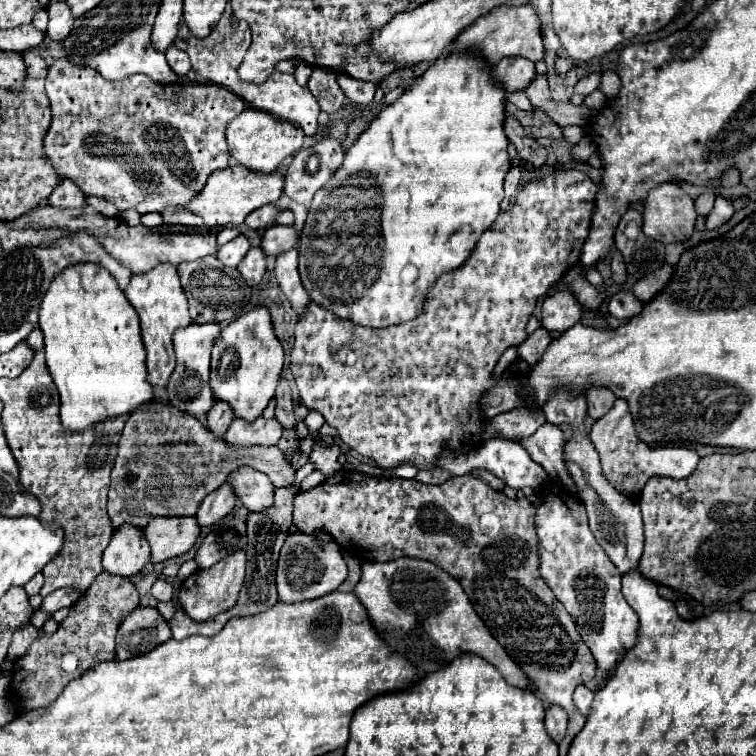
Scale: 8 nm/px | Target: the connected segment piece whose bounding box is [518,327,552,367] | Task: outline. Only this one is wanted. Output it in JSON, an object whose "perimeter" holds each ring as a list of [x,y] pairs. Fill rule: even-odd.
{"perimeter":[[[538,327],[532,335],[526,337],[526,341],[522,345],[518,345],[518,357],[524,359],[532,367],[538,361],[538,357],[542,357],[550,339],[552,339],[550,333],[544,327]]]}

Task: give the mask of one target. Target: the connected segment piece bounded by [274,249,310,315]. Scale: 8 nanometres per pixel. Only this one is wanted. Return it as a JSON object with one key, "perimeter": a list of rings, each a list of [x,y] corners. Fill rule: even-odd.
{"perimeter":[[[290,249],[276,257],[274,275],[280,283],[280,289],[290,299],[296,315],[302,315],[302,309],[306,309],[310,297],[300,281],[300,275],[298,275],[298,251],[296,249]]]}

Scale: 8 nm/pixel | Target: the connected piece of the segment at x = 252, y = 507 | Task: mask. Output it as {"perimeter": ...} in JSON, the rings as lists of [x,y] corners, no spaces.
{"perimeter":[[[240,467],[230,473],[230,481],[248,511],[260,513],[274,505],[274,485],[264,473],[252,467]]]}

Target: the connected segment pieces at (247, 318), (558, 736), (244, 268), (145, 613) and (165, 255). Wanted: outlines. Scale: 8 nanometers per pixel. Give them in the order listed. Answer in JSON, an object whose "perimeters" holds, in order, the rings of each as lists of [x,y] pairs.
{"perimeters":[[[[256,307],[222,329],[222,337],[212,349],[210,387],[216,401],[230,405],[234,417],[256,421],[274,397],[284,365],[284,349],[274,335],[270,313],[266,307]]],[[[550,705],[550,707],[546,709],[544,725],[546,725],[548,735],[550,735],[556,743],[560,743],[560,741],[564,739],[564,735],[566,735],[566,725],[568,725],[568,721],[566,721],[566,711],[564,711],[562,707],[558,707],[558,705]]],[[[252,247],[250,253],[244,257],[244,261],[238,265],[238,271],[242,273],[244,281],[250,287],[256,287],[266,273],[266,255],[264,255],[264,251],[260,247]]],[[[138,607],[120,625],[116,635],[116,659],[144,655],[170,639],[170,627],[152,607]]],[[[104,217],[102,227],[96,227],[94,235],[98,239],[102,239],[106,251],[110,251],[112,257],[116,257],[122,265],[126,265],[134,273],[146,273],[160,263],[180,265],[184,261],[196,261],[206,255],[216,255],[216,251],[218,251],[216,237],[210,233],[206,233],[206,235],[158,235],[144,225],[130,227],[120,219],[108,219],[108,217]]]]}

